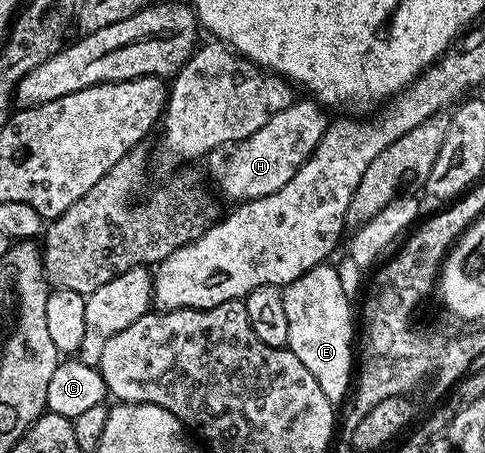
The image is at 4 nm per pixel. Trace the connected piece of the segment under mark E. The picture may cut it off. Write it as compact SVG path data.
M322 263L307 271L283 289L283 308L287 311L287 348L315 375L315 383L334 403L348 398L355 377L355 309L349 306L341 277Z

